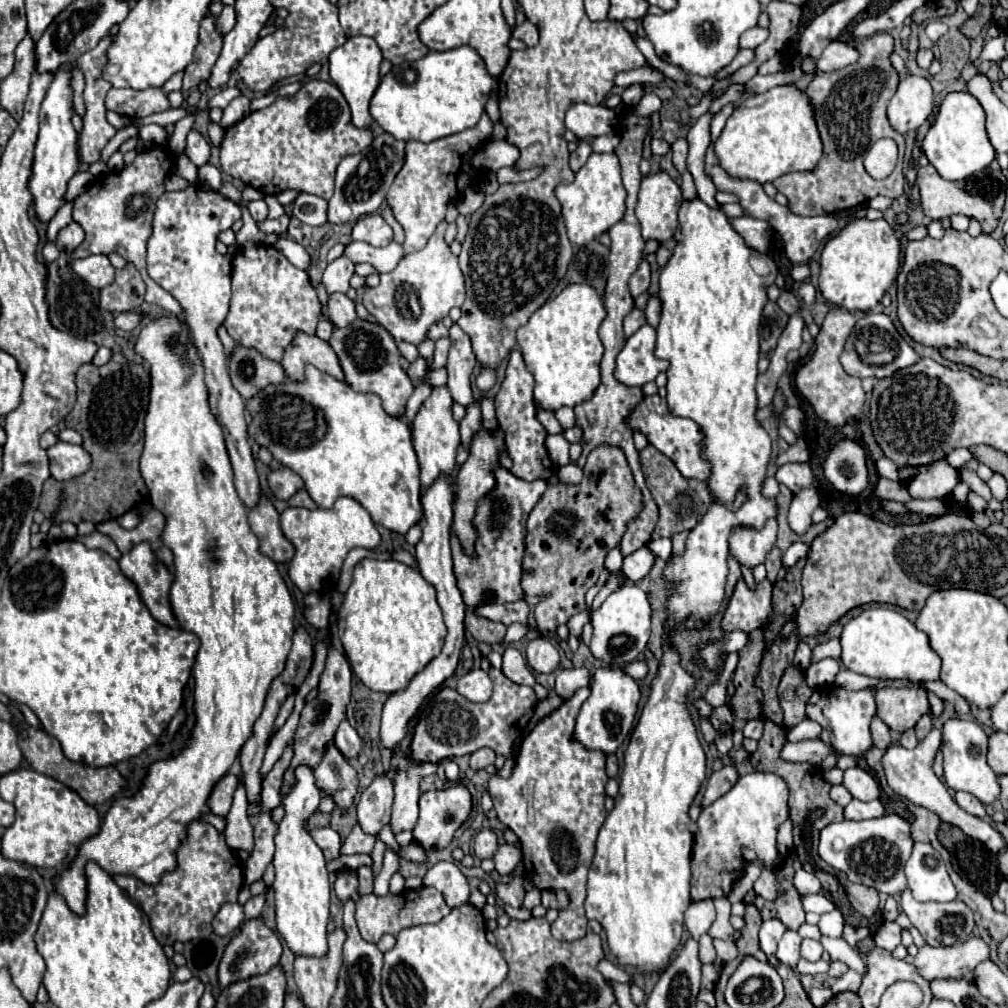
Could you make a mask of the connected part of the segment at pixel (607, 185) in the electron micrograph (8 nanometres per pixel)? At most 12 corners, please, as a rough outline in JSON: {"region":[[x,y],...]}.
{"region":[[593,153],[555,195],[571,245],[619,223],[625,187],[615,153]]}

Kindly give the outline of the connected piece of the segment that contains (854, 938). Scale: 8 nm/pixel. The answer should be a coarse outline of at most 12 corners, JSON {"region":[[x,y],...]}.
{"region":[[845,925],[843,939],[855,947],[863,937],[869,937],[871,931],[865,927]]}

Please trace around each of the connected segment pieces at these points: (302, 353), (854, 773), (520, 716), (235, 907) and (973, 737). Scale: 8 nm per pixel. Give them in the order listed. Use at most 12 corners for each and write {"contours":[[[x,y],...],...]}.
{"contours":[[[297,333],[285,347],[281,367],[289,379],[303,379],[311,363],[343,381],[331,345]],[[859,767],[845,771],[843,785],[859,801],[881,795],[875,777]],[[491,667],[493,697],[443,687],[411,743],[419,763],[511,757],[537,695]],[[223,903],[213,919],[217,935],[231,935],[241,923],[243,905]],[[959,717],[943,725],[947,787],[999,799],[987,735]]]}

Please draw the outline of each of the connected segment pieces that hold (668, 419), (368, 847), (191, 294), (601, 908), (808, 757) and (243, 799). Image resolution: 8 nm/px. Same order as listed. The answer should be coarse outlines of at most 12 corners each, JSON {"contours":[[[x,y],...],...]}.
{"contours":[[[645,397],[625,425],[643,433],[685,479],[707,481],[701,429]],[[355,825],[341,840],[341,853],[371,853],[375,837]],[[195,185],[163,193],[147,273],[185,309],[235,489],[261,489],[245,401],[217,327],[231,261],[215,251],[241,207]],[[663,645],[599,829],[587,919],[665,971],[707,759]],[[821,739],[785,743],[781,759],[821,767],[837,755]],[[239,783],[231,811],[225,815],[225,843],[253,849],[253,825],[247,795]]]}

